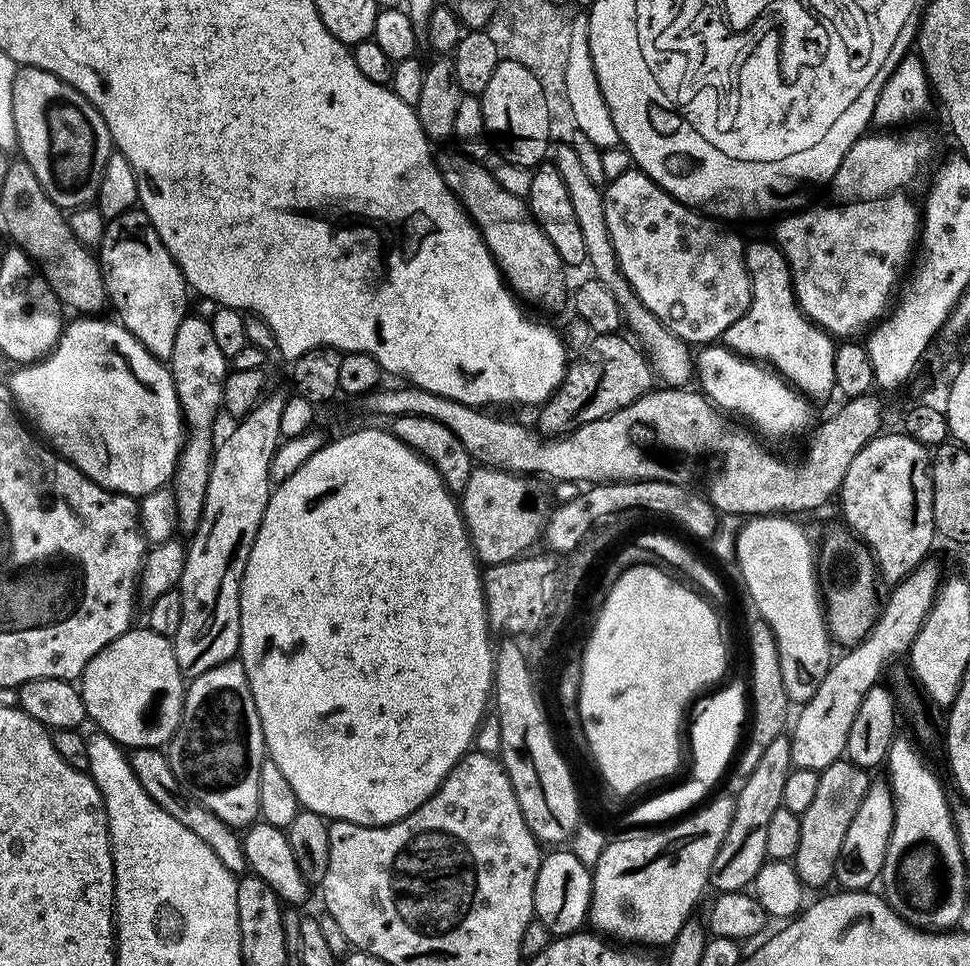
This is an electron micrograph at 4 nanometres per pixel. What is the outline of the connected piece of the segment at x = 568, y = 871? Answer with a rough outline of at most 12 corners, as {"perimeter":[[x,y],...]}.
{"perimeter":[[571,850],[540,861],[532,906],[553,937],[585,927],[592,868]]}

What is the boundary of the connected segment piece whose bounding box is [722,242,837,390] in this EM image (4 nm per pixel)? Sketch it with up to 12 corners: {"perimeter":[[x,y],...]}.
{"perimeter":[[775,243],[748,244],[739,356],[799,389],[829,388],[837,345],[800,310]]}

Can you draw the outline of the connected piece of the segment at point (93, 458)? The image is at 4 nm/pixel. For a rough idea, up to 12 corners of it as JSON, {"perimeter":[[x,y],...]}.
{"perimeter":[[76,318],[15,369],[19,411],[133,498],[182,447],[171,367],[115,319]]}

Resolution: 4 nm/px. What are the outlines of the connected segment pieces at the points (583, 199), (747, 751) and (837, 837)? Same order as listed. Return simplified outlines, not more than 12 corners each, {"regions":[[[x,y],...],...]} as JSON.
{"regions":[[[555,149],[591,275],[668,386],[694,376],[693,353],[634,294],[606,226],[602,188],[574,150]],[[765,620],[746,632],[750,727],[734,764],[749,776],[789,723],[776,635]],[[847,758],[821,768],[799,813],[794,857],[809,889],[833,883],[842,838],[869,773]]]}

